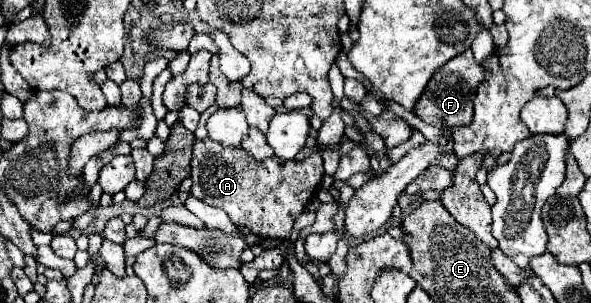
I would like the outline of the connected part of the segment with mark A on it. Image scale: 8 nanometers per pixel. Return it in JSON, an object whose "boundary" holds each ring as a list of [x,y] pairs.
{"boundary":[[[197,140],[193,146],[193,160],[191,160],[191,194],[203,200],[209,206],[217,206],[227,212],[233,224],[245,226],[249,232],[257,234],[261,240],[289,240],[293,234],[295,220],[305,212],[309,202],[315,198],[315,190],[321,184],[325,170],[321,152],[307,156],[305,160],[283,160],[277,156],[265,158],[263,162],[255,160],[251,154],[243,152],[243,148],[225,148],[215,144],[213,140]]]}

